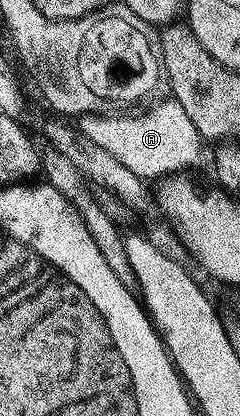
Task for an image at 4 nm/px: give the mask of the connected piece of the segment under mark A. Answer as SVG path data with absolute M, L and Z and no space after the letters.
M166 97L163 103L148 108L143 115L98 116L91 113L81 116L80 131L88 137L88 141L96 141L100 149L108 149L120 165L132 169L132 173L147 181L189 172L204 146L196 125L192 125L188 113L184 113L182 106L172 97Z

